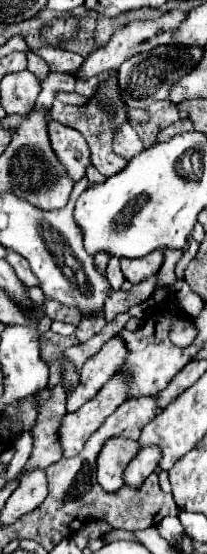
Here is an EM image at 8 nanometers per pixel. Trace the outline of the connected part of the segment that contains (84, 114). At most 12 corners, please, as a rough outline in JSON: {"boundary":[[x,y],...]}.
{"boundary":[[117,71],[85,105],[55,105],[51,119],[81,131],[105,177],[127,165],[113,131],[127,121]]}

